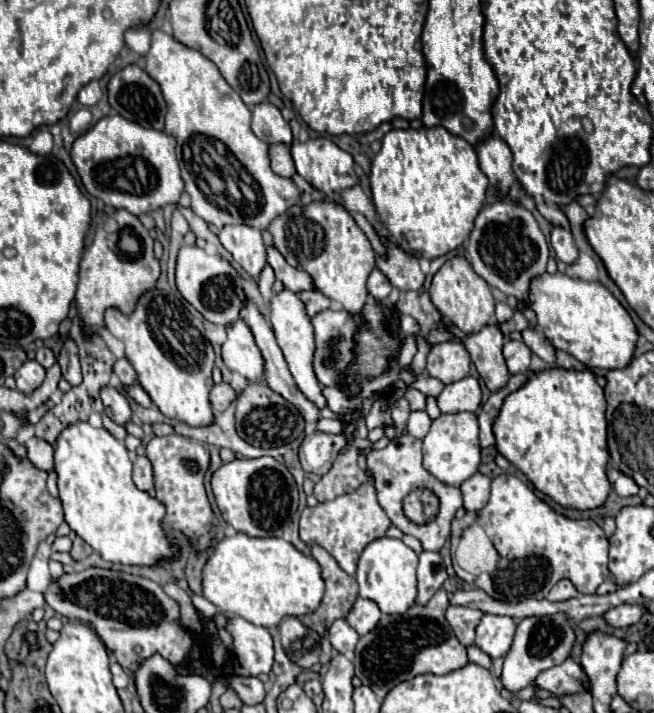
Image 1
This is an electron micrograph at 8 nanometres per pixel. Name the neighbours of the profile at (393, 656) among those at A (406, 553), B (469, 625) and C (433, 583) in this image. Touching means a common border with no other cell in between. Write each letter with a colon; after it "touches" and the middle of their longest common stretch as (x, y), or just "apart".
A: touches (399, 613)
B: touches (452, 628)
C: touches (431, 597)

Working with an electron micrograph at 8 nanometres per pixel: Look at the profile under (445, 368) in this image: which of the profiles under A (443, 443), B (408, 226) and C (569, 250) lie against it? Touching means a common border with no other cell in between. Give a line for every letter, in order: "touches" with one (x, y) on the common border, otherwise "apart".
A: apart
B: apart
C: apart

